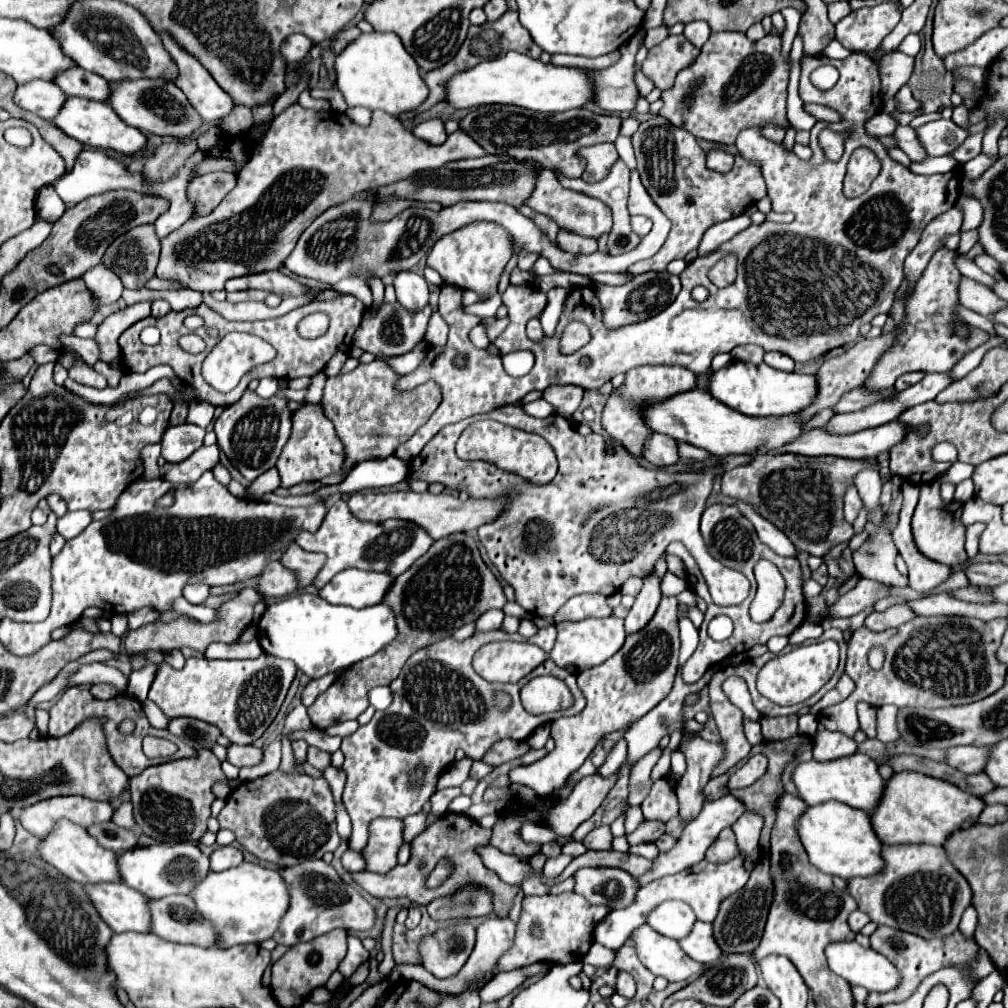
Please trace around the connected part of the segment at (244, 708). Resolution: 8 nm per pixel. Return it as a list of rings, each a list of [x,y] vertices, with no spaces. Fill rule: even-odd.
[[[261,654],[255,660],[189,658],[183,670],[161,662],[149,690],[149,700],[171,720],[181,716],[203,720],[217,726],[233,744],[253,744],[277,716],[295,672],[293,662],[269,654]]]

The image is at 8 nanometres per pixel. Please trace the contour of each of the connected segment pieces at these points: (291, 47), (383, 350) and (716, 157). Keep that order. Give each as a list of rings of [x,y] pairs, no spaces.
[[[293,34],[281,44],[281,54],[285,56],[287,64],[305,60],[309,50],[311,50],[311,40],[307,36],[303,36],[303,34]]]
[[[383,302],[379,308],[371,306],[363,312],[363,320],[361,320],[361,324],[353,336],[353,344],[365,352],[375,354],[377,358],[389,358],[389,356],[405,354],[407,350],[413,350],[413,346],[417,346],[423,340],[431,312],[433,312],[431,304],[427,304],[425,308],[415,310],[415,312],[399,306],[399,302],[393,302],[393,304]]]
[[[709,150],[707,152],[707,168],[713,172],[729,172],[733,168],[733,156],[725,150]]]

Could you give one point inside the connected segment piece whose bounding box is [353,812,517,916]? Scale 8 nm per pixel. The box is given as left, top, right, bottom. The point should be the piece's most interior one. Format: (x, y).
(455, 836)

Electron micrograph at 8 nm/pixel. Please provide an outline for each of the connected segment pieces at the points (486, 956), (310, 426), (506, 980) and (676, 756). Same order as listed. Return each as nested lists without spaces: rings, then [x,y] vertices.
[[[509,916],[507,918],[487,918],[477,928],[477,944],[473,948],[473,954],[465,962],[463,970],[459,970],[453,978],[439,980],[433,974],[429,974],[427,970],[423,970],[423,966],[419,966],[419,964],[417,966],[395,966],[389,974],[389,978],[391,980],[417,980],[435,992],[459,992],[463,986],[467,986],[467,982],[471,978],[479,978],[483,972],[487,972],[487,970],[491,970],[491,966],[495,966],[495,960],[499,958],[499,954],[503,954],[503,950],[507,950],[507,946],[511,946],[513,934],[515,934],[515,922]]]
[[[303,404],[303,408],[293,414],[293,434],[275,466],[281,474],[281,486],[289,488],[299,482],[317,482],[329,474],[339,472],[341,466],[343,442],[339,442],[331,420],[321,412],[319,404]]]
[[[533,964],[527,968],[513,970],[513,972],[501,972],[481,990],[481,1000],[483,1002],[495,1002],[495,1000],[507,996],[509,992],[513,992],[515,988],[519,988],[527,978],[547,974],[549,970],[551,970],[549,964]]]
[[[673,750],[671,752],[671,770],[675,774],[685,774],[685,758],[683,758],[683,752],[681,750]]]

